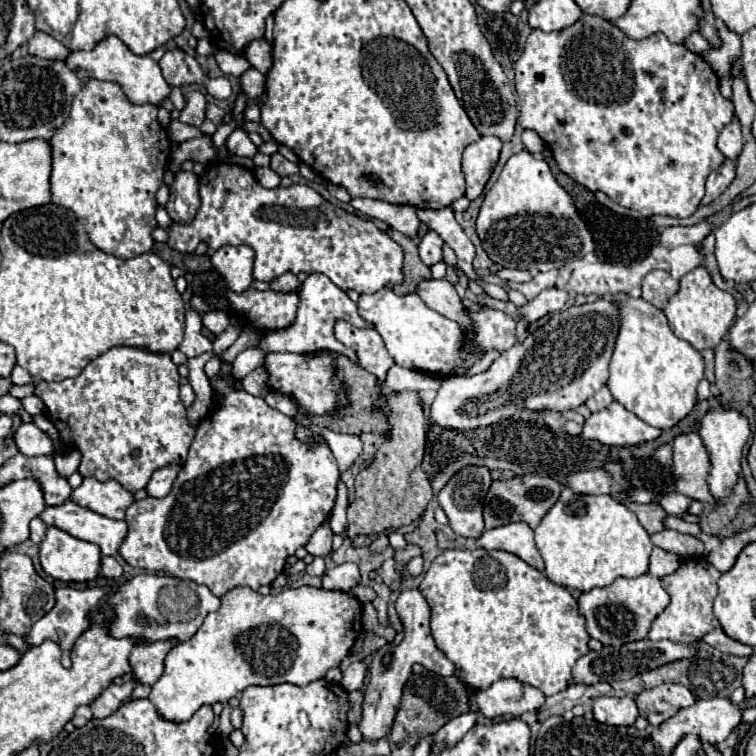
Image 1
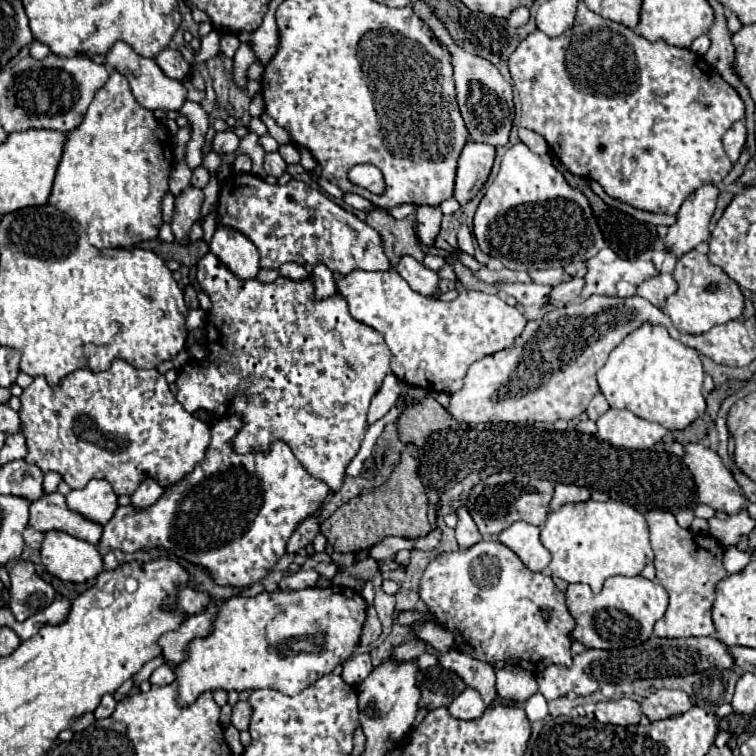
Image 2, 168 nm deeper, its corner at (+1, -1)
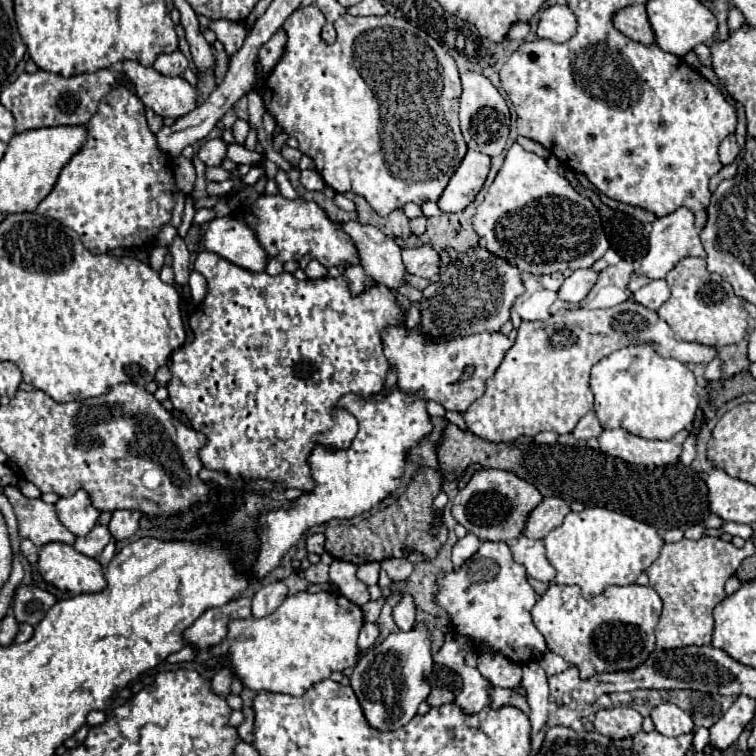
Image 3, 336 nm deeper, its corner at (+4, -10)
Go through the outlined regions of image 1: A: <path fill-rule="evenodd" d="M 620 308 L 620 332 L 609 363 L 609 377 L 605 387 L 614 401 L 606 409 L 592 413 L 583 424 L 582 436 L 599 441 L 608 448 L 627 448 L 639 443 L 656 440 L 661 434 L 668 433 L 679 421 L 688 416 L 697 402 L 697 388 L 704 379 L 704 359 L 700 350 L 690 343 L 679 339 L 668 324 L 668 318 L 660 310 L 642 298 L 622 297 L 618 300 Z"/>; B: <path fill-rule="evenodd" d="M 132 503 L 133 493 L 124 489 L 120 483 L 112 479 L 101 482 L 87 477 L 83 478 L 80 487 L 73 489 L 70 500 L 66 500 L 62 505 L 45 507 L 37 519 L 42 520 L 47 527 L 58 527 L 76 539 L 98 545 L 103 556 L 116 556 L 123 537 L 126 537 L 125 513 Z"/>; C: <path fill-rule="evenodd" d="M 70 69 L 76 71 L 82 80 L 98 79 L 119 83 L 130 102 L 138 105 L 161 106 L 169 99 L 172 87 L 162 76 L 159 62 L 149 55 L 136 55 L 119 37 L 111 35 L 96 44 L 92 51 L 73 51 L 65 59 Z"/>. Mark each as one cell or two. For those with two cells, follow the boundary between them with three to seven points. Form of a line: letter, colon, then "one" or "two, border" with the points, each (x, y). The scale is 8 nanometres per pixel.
A: two, border (614, 401), (619, 402), (645, 422), (659, 428), (663, 432)
B: two, border (70, 500), (72, 499), (81, 506), (110, 518), (124, 520)
C: one

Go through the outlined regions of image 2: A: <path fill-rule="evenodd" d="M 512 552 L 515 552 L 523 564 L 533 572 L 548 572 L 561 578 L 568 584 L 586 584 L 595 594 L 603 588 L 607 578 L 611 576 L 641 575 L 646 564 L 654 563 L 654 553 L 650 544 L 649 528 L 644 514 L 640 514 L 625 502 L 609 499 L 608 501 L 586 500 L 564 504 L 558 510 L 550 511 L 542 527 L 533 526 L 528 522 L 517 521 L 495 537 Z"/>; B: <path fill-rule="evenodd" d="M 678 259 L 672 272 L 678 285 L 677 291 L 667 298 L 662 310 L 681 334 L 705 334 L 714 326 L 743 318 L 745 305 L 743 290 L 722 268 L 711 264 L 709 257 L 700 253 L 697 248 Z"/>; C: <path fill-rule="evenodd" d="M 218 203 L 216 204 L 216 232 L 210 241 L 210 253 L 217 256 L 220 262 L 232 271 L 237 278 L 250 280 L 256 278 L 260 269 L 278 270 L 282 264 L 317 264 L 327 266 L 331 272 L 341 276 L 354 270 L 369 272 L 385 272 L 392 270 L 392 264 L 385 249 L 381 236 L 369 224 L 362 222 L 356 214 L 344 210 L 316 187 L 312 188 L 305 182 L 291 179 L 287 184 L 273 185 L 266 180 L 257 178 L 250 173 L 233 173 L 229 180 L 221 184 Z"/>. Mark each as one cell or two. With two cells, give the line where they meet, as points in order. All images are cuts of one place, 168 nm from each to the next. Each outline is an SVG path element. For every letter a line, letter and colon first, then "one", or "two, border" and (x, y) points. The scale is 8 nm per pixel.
A: two, border (540, 527), (540, 543), (550, 554), (547, 571)
B: one
C: two, border (218, 226), (231, 227), (240, 231), (258, 251), (260, 268)

